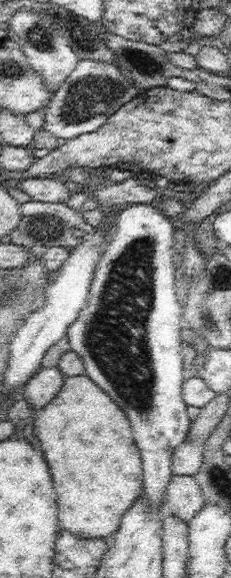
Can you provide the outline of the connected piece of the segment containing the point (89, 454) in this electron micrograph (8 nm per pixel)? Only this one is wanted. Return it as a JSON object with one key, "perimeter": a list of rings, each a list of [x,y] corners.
{"perimeter":[[[85,373],[66,376],[60,391],[43,408],[36,409],[33,431],[42,444],[58,495],[58,525],[78,537],[111,540],[122,515],[143,491],[143,463],[124,410]]]}

